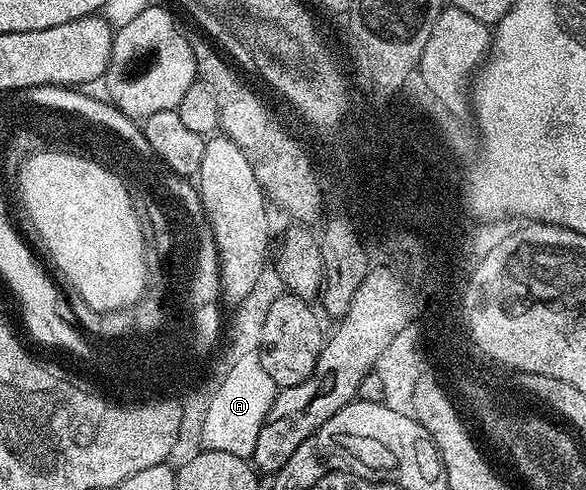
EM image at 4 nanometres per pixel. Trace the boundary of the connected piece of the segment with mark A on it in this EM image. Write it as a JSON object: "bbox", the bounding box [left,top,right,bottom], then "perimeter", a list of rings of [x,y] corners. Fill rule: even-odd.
{"bbox":[201,353,278,459],"perimeter":[[[258,353],[248,354],[240,359],[231,374],[223,375],[221,384],[215,387],[213,395],[209,400],[208,412],[204,419],[201,430],[201,447],[205,450],[233,453],[234,456],[242,456],[249,459],[258,442],[258,434],[261,432],[262,424],[268,415],[273,402],[276,399],[278,388],[274,380],[267,374],[266,368],[262,367],[261,357]]]}

